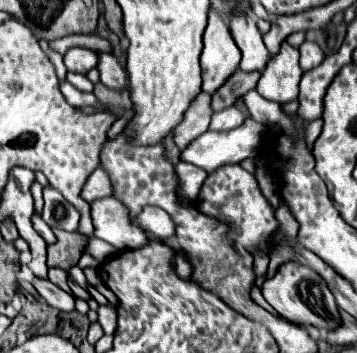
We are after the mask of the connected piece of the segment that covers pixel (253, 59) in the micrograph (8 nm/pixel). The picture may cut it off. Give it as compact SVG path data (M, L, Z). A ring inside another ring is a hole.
M231 16L229 30L243 54L239 68L245 72L263 70L269 60L269 52L263 44L263 34L259 32L257 22L251 16Z

